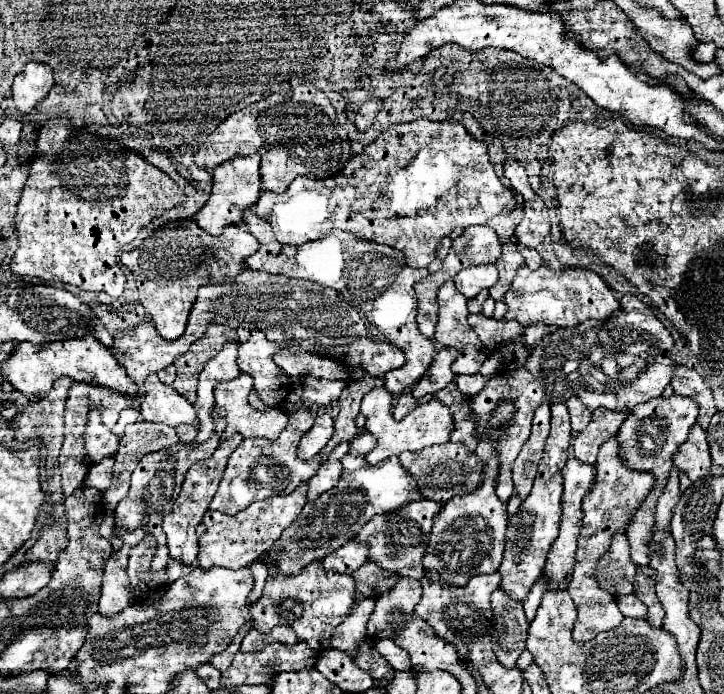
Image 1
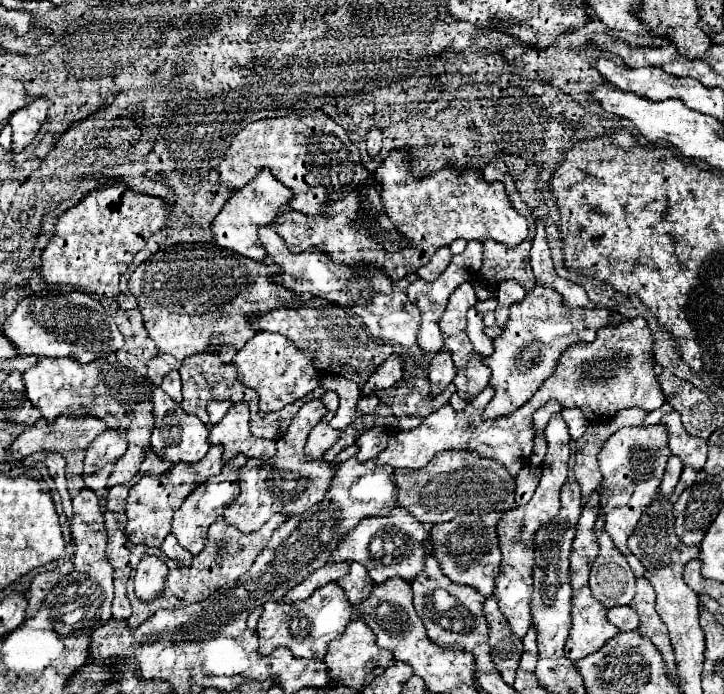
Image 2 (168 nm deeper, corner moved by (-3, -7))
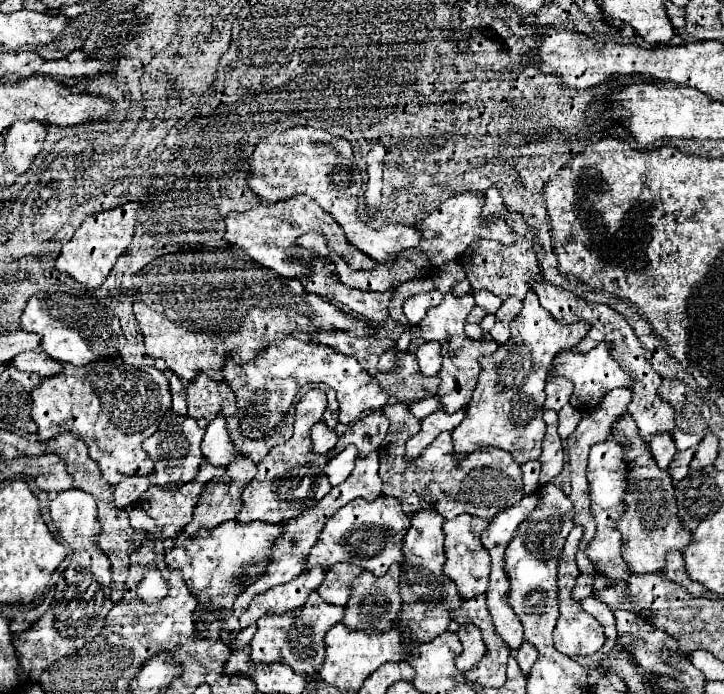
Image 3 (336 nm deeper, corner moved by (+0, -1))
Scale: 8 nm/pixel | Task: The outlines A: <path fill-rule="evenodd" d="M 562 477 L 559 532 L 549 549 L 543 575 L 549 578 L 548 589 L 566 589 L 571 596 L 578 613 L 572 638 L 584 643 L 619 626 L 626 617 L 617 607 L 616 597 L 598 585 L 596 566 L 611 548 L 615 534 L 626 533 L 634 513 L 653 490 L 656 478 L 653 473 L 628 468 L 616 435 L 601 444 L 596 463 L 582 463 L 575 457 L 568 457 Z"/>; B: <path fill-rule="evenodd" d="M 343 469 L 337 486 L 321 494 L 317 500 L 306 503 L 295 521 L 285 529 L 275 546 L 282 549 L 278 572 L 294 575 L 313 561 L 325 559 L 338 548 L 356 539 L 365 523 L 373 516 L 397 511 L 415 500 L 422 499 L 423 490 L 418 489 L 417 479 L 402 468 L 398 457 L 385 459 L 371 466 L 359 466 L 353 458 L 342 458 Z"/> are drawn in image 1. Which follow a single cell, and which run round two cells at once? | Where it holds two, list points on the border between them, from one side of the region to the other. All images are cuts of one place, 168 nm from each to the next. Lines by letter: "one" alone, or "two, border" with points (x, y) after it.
A: two, border (596, 463), (595, 481), (582, 499), (581, 524), (574, 551), (574, 564), (566, 588)
B: one

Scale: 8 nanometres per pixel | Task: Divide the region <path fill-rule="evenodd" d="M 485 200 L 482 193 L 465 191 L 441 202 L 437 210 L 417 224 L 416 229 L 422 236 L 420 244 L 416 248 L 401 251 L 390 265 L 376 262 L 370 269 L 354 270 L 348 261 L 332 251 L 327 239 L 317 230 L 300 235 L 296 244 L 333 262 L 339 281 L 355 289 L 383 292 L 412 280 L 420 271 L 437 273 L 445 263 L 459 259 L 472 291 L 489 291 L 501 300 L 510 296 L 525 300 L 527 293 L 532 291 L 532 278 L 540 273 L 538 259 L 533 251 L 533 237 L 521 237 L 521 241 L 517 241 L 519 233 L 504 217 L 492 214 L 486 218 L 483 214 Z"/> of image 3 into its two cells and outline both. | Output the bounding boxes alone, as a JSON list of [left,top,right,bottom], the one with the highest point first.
[[296,191,519,292],[459,237,540,300]]

